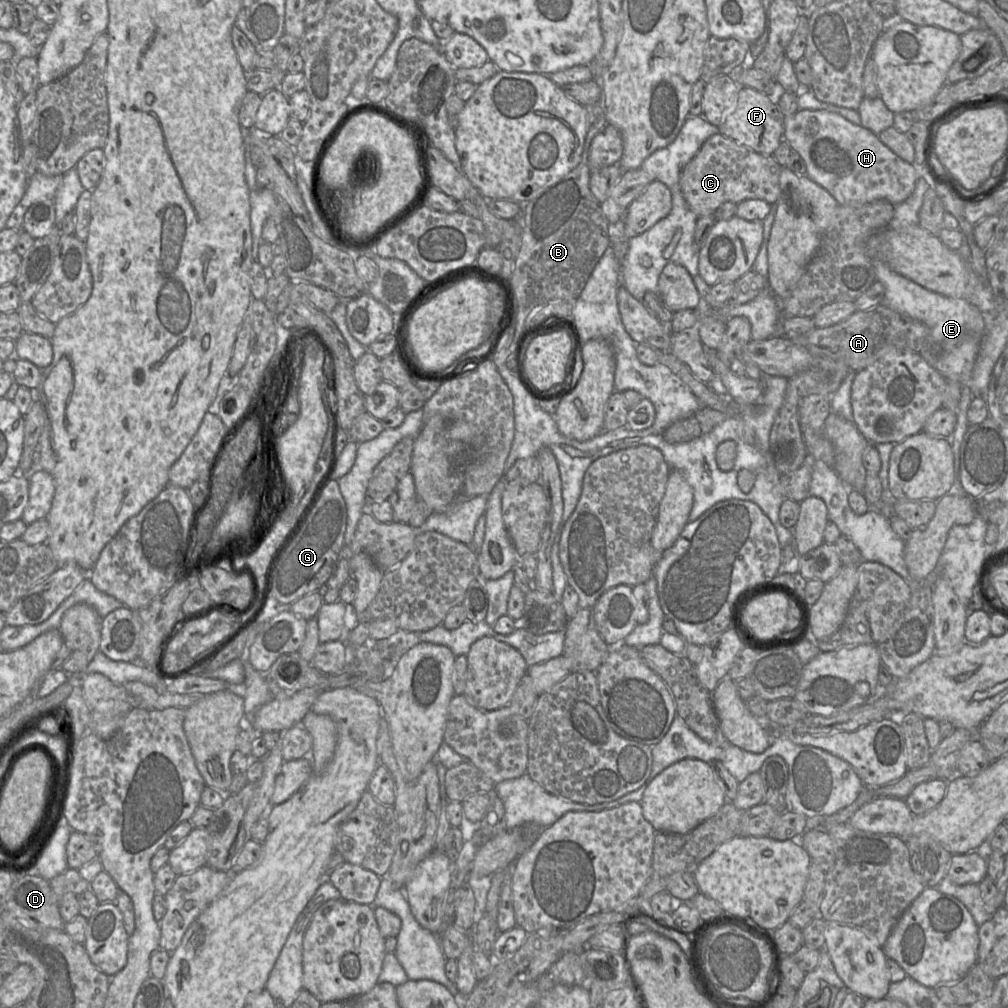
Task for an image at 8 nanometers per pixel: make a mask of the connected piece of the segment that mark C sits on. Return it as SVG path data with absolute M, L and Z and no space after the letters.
M720 133L709 137L698 153L684 167L680 188L689 209L697 216L713 215L724 202L740 203L760 199L777 203L780 196L779 177L782 166L771 156L764 156Z

